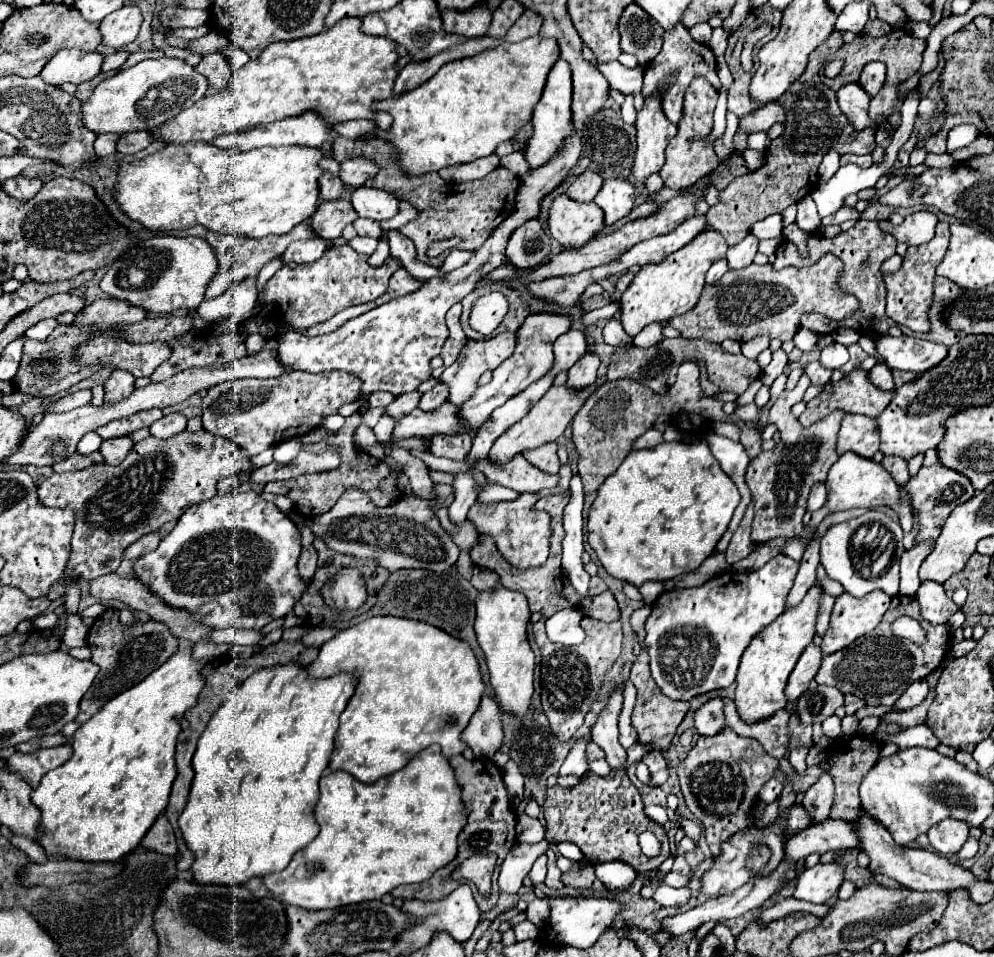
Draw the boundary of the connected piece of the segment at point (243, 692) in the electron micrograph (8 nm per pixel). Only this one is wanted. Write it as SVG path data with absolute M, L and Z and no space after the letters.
M296 662L286 664L286 666L272 666L272 668L264 668L256 674L252 674L216 710L216 714L210 718L204 734L198 740L198 748L196 748L196 754L194 754L194 760L192 760L194 780L192 780L190 796L188 796L188 806L184 808L184 812L178 818L178 826L180 826L180 832L184 836L184 842L194 856L194 862L190 866L194 882L218 884L218 886L242 886L244 882L248 882L254 876L262 878L266 874L284 870L288 866L288 862L292 860L292 856L316 838L316 834L320 830L320 826L314 818L314 806L318 802L318 780L328 768L328 760L330 760L330 754L332 754L332 748L334 748L334 734L338 730L338 716L346 708L348 698L354 694L354 688L356 688L354 680L356 678L352 674L338 674L338 676L328 678L328 680L312 680L308 676L308 670L298 666Z

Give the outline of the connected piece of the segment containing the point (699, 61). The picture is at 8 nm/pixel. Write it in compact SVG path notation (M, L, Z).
M680 24L676 26L674 32L664 32L664 46L660 50L660 54L646 66L646 72L644 72L644 88L642 88L642 94L644 96L650 96L654 94L654 88L666 78L674 74L676 82L674 86L666 92L666 96L662 98L662 106L664 106L664 114L668 116L670 122L678 122L683 112L682 98L685 96L685 91L690 85L690 80L694 76L706 76L706 79L716 88L717 90L721 87L720 80L717 76L716 58L712 54L712 50L706 46L706 44L700 44L696 42L690 32Z

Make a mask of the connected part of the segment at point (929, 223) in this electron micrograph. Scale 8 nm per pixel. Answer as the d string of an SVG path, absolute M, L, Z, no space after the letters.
M916 212L906 216L906 220L900 226L892 226L890 222L880 222L880 228L888 234L892 234L898 242L906 242L908 246L918 246L928 242L928 238L934 238L938 218L932 212Z

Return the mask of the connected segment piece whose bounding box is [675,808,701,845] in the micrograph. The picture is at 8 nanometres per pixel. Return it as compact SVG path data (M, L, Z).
M679 808L675 811L676 816L680 819L680 826L684 829L685 835L690 837L695 845L698 844L700 839L701 829L699 829L698 825L692 821L687 821L683 816L680 814Z

